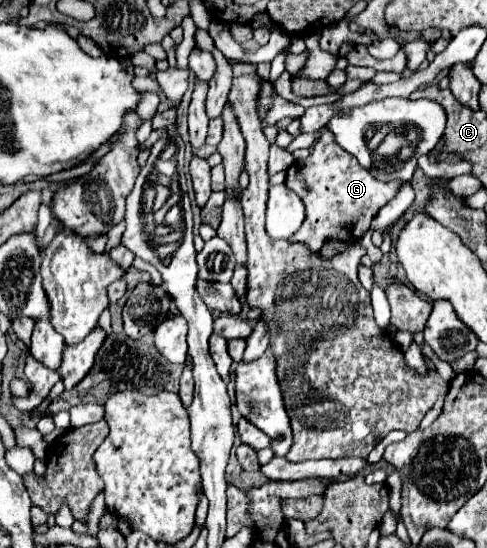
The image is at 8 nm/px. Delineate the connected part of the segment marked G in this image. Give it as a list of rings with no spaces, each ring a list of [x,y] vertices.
[[[325,131],[314,143],[310,155],[300,163],[294,161],[288,169],[288,185],[300,195],[306,205],[306,221],[290,237],[290,243],[306,243],[312,253],[334,239],[342,243],[358,241],[372,225],[378,211],[394,199],[404,181],[378,181],[368,169],[364,169],[358,159],[336,145],[332,132]]]

